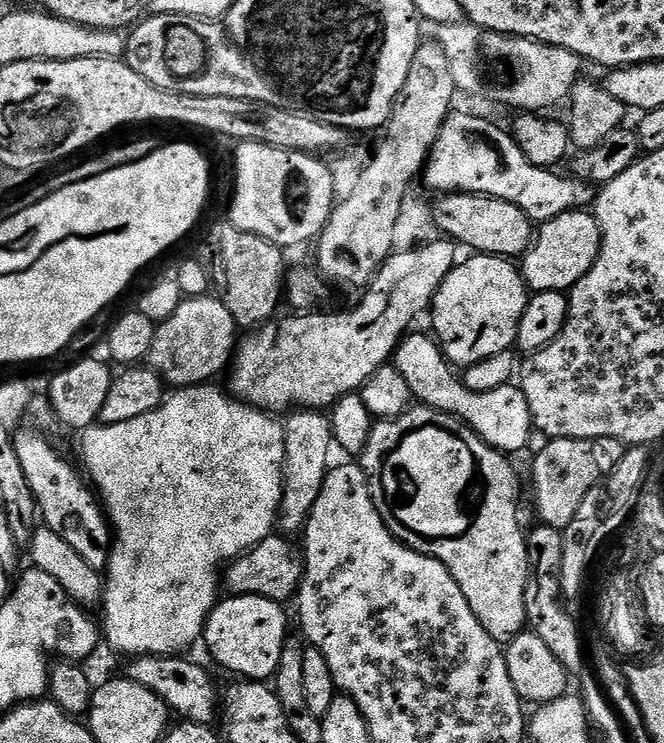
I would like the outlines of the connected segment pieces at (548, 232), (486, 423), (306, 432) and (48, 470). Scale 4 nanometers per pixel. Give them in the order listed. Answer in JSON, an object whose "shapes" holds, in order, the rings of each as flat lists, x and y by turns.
{"shapes":[[[567,211,539,225,532,247,522,257,524,283,533,293,567,293,587,274,590,266,594,266,602,237,595,215,586,211]],[[408,334,401,339,394,353,394,367,406,378,413,397,425,408,436,408,456,416,489,444,505,454,524,452,528,446,534,425,526,394,515,384,502,384,497,389,475,392,470,390,459,375,454,373,453,365,444,359,437,341,431,335,412,336]],[[296,410,283,421,284,425,284,493,280,498,278,528,281,533,303,533,308,515,312,513,324,477,330,471,328,451,333,451,332,425,320,410]],[[16,432,12,437,12,442,13,448,17,452,18,462,21,463,27,490,30,491,34,504,40,507,38,516,40,520,44,519,41,520,43,527,54,530,54,534,58,534,58,538,63,538,86,561,86,566,97,570,105,569,110,555,108,545,110,524,93,489,86,483,85,477,83,475,80,477,52,449,51,442,36,432]]]}

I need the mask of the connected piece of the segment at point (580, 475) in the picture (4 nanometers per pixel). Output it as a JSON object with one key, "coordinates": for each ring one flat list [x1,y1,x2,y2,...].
{"coordinates":[[549,439,546,450,534,456,532,461,532,496,536,499,539,523,550,528,563,529,574,518,582,498,595,484,599,484,606,468,596,457,597,445,591,440]]}

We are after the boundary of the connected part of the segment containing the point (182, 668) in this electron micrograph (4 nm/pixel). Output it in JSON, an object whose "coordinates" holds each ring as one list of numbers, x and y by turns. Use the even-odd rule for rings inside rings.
{"coordinates":[[183,655,175,656,137,656,129,659,127,679,138,682,138,686,146,686,146,690,154,690,158,698,173,713,176,712,185,721,194,724,211,725,212,715,218,712,218,688,212,685,212,676,200,664,192,660,183,660]]}

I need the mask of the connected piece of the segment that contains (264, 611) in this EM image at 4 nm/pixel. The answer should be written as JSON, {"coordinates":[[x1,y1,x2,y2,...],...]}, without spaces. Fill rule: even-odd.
{"coordinates":[[235,594,221,599,208,615,204,624,202,644,208,647,208,652,228,672,237,672,244,680,268,682,273,679,280,665,285,640,289,639,288,616,284,613,285,605,278,600,265,596,238,596]]}

